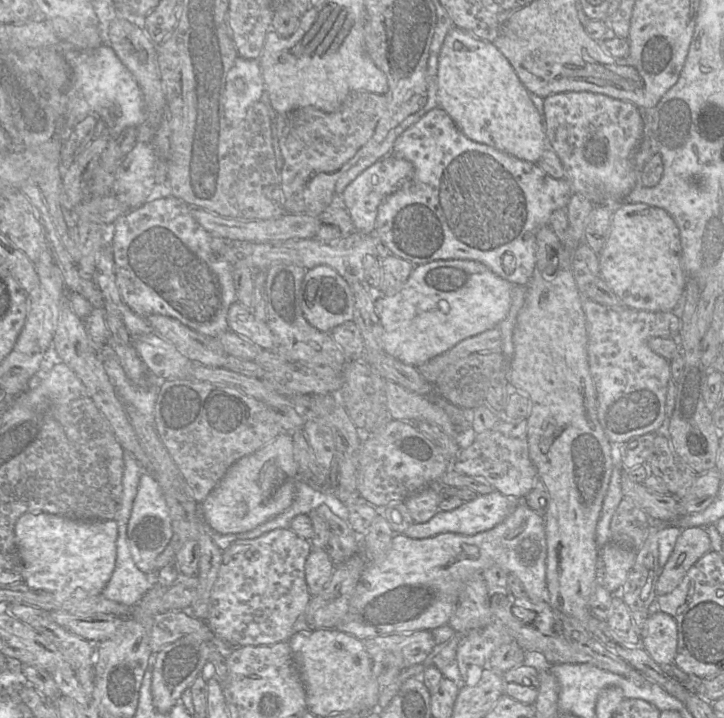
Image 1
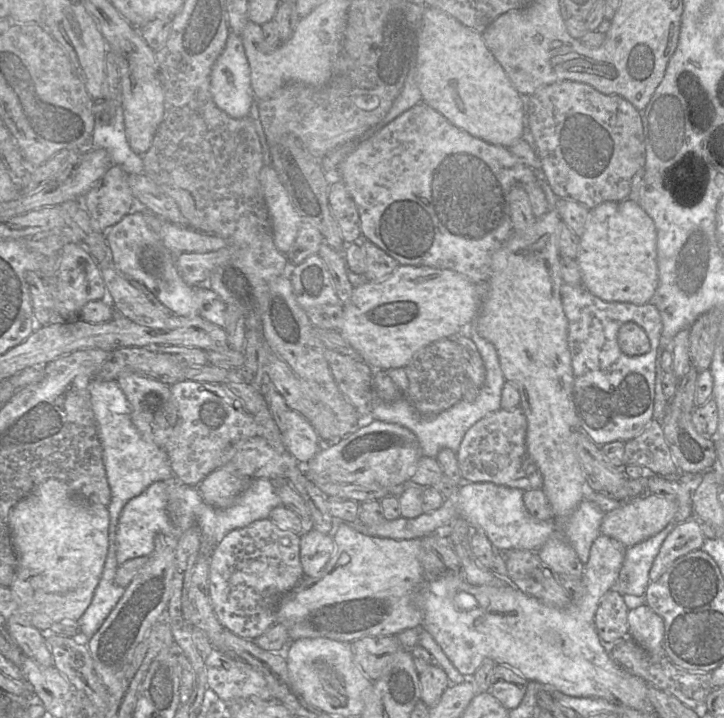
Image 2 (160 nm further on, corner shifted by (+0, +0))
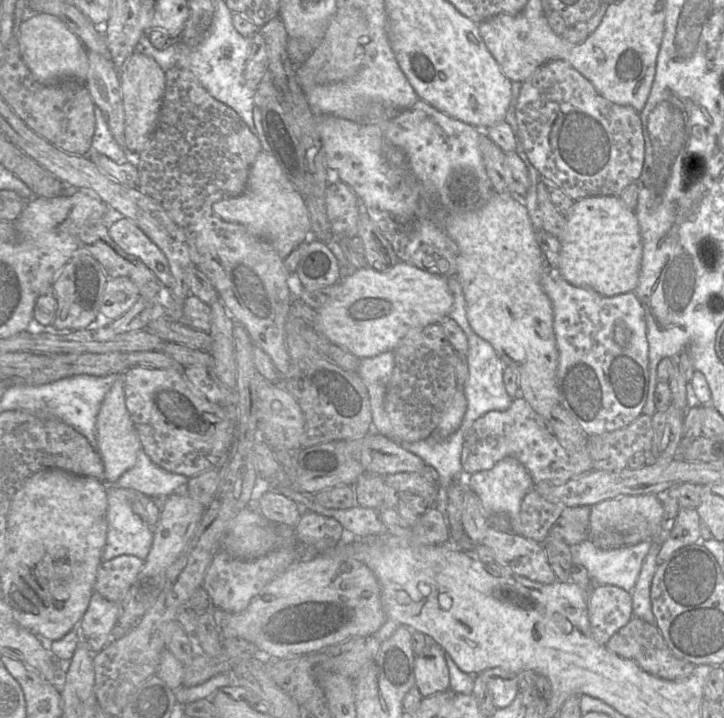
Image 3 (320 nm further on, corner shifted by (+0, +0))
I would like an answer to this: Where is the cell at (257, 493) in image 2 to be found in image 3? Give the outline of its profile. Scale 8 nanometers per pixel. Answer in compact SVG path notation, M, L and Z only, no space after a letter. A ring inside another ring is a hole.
M106 484L107 495L107 536L106 543L102 552L102 562L112 560L122 555L132 555L145 561L148 557L152 547L154 533L143 519L137 515L131 506L131 500L134 493L138 491L123 489L114 486L113 484Z

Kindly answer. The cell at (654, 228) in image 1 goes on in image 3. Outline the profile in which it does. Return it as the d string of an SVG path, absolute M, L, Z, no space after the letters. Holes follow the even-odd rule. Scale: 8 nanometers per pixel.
M594 196L573 201L565 217L565 228L559 242L561 250L557 270L569 284L588 288L603 297L635 292L644 255L641 228L635 211L630 210L619 197Z

